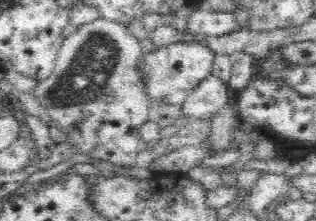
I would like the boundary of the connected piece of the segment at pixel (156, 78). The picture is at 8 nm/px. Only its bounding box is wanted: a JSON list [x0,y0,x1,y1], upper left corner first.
[144,28,221,104]

